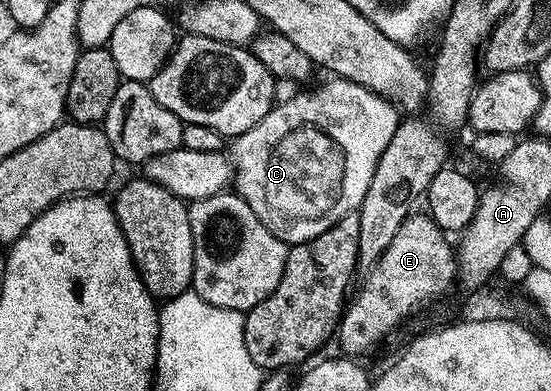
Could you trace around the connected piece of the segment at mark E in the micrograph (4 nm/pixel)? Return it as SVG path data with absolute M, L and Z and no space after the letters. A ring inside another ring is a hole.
M411 213L400 224L400 232L384 248L384 256L365 275L362 291L353 295L343 311L336 331L336 342L338 338L343 355L362 356L358 354L376 349L413 310L436 301L449 292L450 285L455 285L458 272L455 247L429 213L421 213Z

